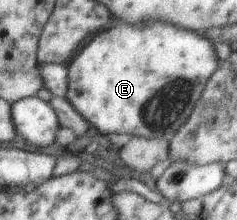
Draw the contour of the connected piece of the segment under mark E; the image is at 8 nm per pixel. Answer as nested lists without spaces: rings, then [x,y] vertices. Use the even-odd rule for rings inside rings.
[[[117,22],[108,30],[104,30],[99,35],[99,38],[95,38],[95,41],[91,43],[87,48],[80,50],[79,57],[69,64],[69,90],[66,96],[72,107],[90,124],[90,126],[96,127],[103,135],[111,133],[127,133],[132,134],[134,137],[143,137],[148,139],[167,139],[169,142],[179,130],[186,124],[188,118],[195,111],[195,107],[198,105],[202,97],[202,90],[206,82],[209,82],[214,75],[214,70],[218,66],[218,56],[216,56],[216,50],[212,46],[210,40],[206,40],[204,34],[196,33],[178,27],[177,25],[168,22],[150,22],[150,24],[124,24],[123,22]]]

